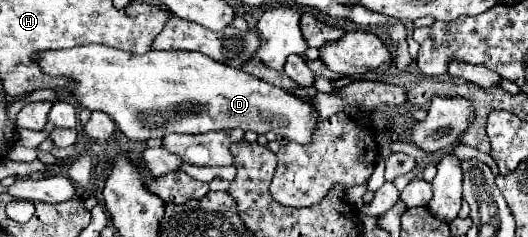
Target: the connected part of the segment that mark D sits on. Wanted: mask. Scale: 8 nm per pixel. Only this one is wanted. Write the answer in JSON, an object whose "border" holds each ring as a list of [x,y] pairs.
{"border":[[[81,45],[41,53],[37,63],[53,77],[63,75],[77,81],[73,93],[79,103],[89,111],[107,113],[133,141],[169,133],[209,133],[239,127],[257,135],[273,131],[297,143],[311,143],[319,125],[315,105],[307,99],[235,67],[221,65],[197,51],[147,51],[133,55],[107,45]]]}

